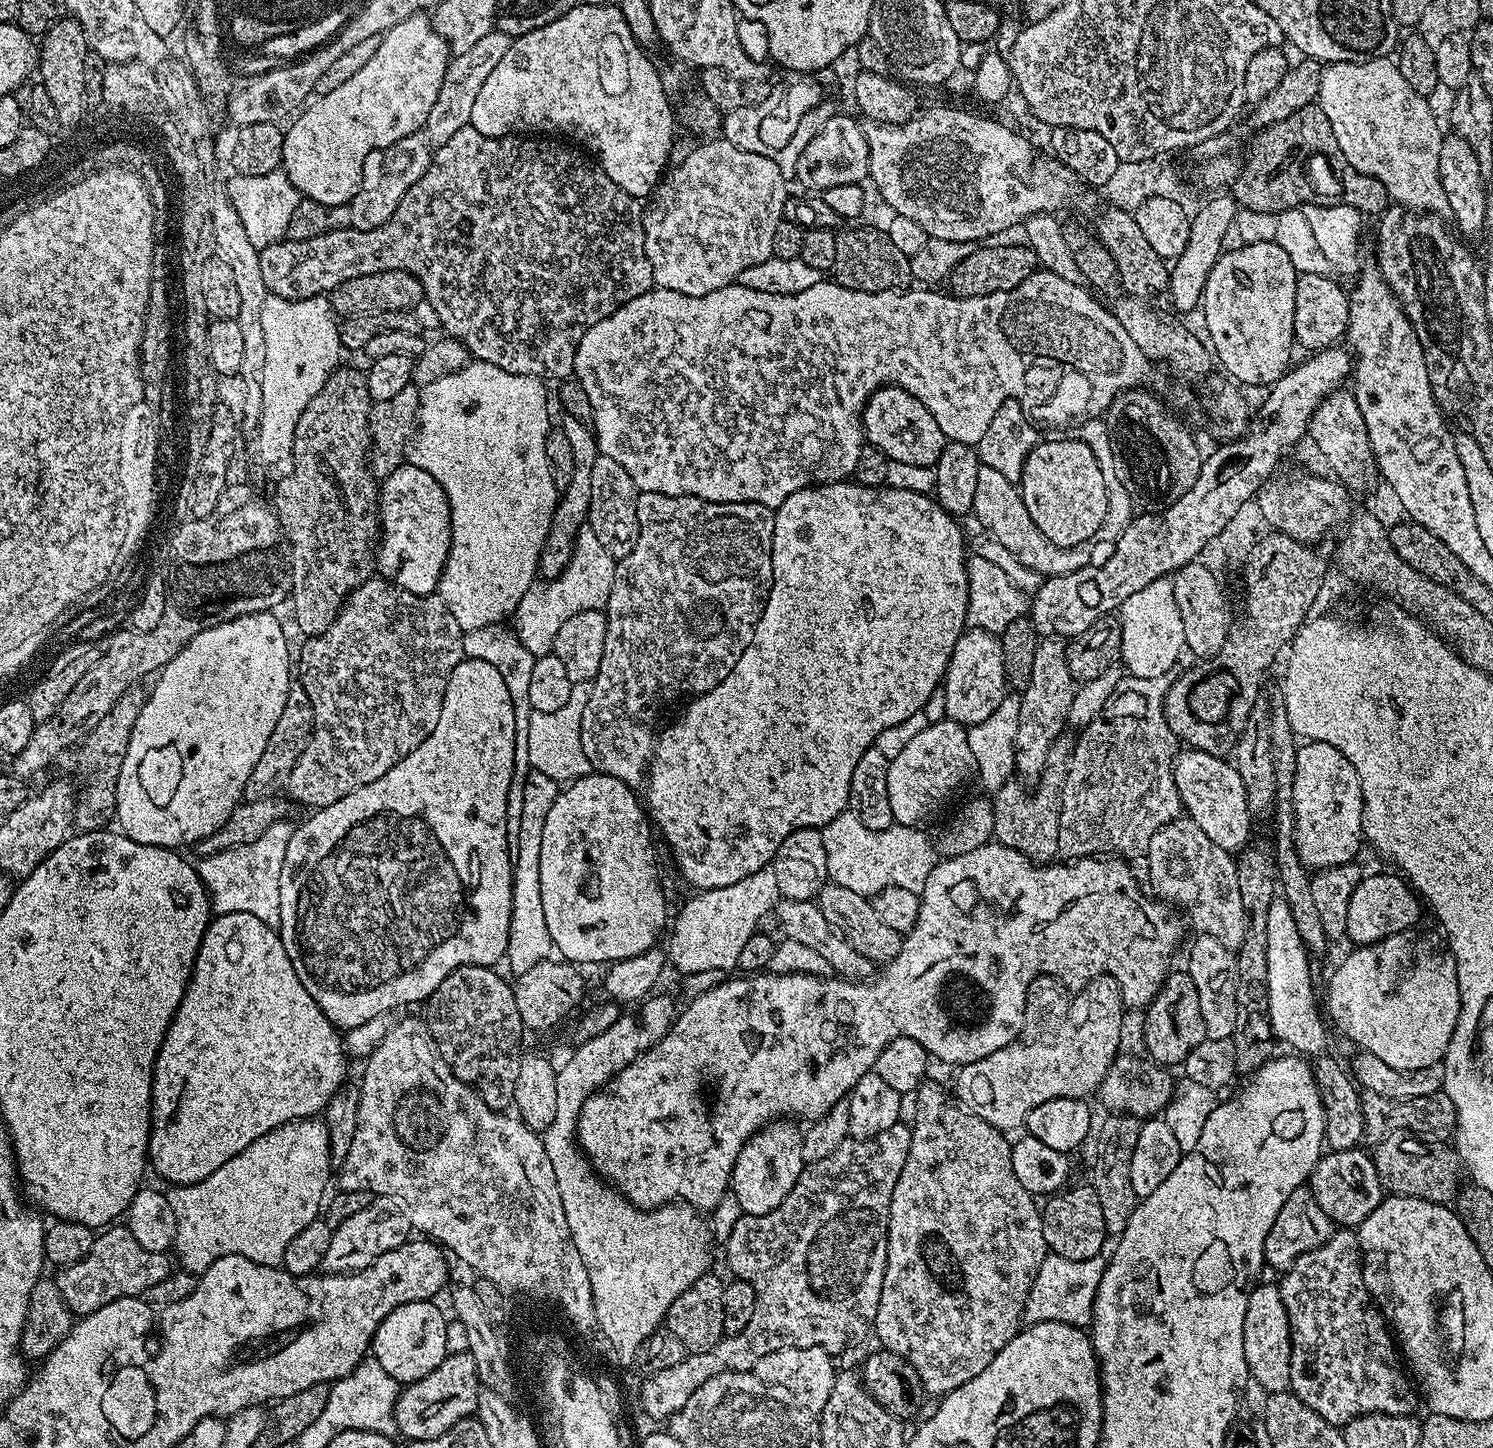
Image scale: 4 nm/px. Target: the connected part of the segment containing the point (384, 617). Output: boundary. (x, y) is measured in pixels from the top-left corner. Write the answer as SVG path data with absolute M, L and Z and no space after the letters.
M370 578L358 585L346 597L344 607L340 609L332 625L321 636L310 636L303 642L305 644L304 649L300 652L298 683L306 690L306 694L310 694L310 706L314 706L316 727L312 730L312 737L308 739L308 745L302 758L298 758L298 762L290 774L286 796L297 805L305 804L308 810L315 810L330 806L334 802L338 802L338 798L346 798L346 794L354 794L354 790L382 778L382 774L386 774L386 770L390 770L390 766L402 762L402 758L406 758L406 754L410 754L418 746L422 746L422 742L426 742L426 738L434 730L434 726L438 726L438 714L442 714L442 698L446 694L446 682L450 678L454 666L458 666L458 662L465 659L465 654L463 652L463 635L458 622L454 622L454 614L450 614L446 602L440 595L410 594L410 590L402 590L391 580L383 578Z

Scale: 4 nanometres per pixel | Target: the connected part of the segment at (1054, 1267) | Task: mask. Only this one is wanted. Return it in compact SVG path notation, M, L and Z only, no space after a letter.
M1049 1253L1028 1291L1023 1321L1027 1325L1038 1322L1062 1322L1076 1327L1087 1327L1091 1323L1098 1282L1102 1280L1106 1264L1107 1259L1101 1255L1078 1260Z

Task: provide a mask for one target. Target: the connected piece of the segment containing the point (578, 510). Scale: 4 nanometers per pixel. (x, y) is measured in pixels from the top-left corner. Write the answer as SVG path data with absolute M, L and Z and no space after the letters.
M564 416L560 430L566 434L570 446L573 447L574 474L571 475L570 485L564 488L558 496L554 518L550 522L550 534L546 538L544 548L540 551L539 575L544 578L555 578L566 570L572 558L572 551L576 545L576 535L585 527L590 510L590 473L594 462L599 456L596 435L589 425L584 425L576 418Z

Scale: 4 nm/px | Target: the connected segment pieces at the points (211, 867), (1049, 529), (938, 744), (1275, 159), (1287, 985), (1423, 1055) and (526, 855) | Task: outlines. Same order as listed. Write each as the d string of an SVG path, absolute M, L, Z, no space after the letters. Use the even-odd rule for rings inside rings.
M288 820L274 823L262 838L249 845L224 849L203 857L198 864L200 881L208 892L208 903L216 916L226 914L254 914L254 918L266 922L274 929L280 927L280 895L278 886L282 878L282 862L286 858L286 846L290 846L293 825Z
M1041 439L1024 459L1018 487L1026 510L1056 548L1073 548L1091 541L1106 518L1110 491L1104 468L1092 444L1073 440Z
M947 718L940 721L929 722L922 730L922 734L915 736L905 748L902 754L898 754L888 765L888 789L890 790L890 810L893 821L902 824L906 828L915 828L923 825L927 816L932 816L952 795L956 788L964 784L964 779L974 772L974 754L970 754L970 742L968 741L968 728L963 724Z
M1315 103L1307 104L1282 122L1257 131L1256 141L1255 136L1251 141L1253 144L1248 157L1243 157L1240 176L1230 188L1237 205L1250 210L1277 213L1307 204L1350 204L1368 218L1383 214L1389 208L1390 201L1386 186L1382 186L1378 178L1352 172L1352 180L1340 181L1339 174L1322 153L1312 152L1308 160L1304 156L1296 156L1296 151L1306 147L1308 140L1319 138L1320 128L1322 132L1320 105Z
M1276 894L1270 904L1267 919L1267 963L1269 1019L1273 1035L1297 1053L1319 1058L1327 1053L1327 1023L1316 1008L1312 992L1310 954L1301 942L1301 935L1290 915L1290 906L1283 896ZM1321 1016L1321 1019L1320 1019ZM1281 1039L1281 1040L1280 1040Z
M1409 930L1399 932L1390 938L1382 938L1382 942L1373 944L1361 944L1353 947L1352 953L1337 966L1332 972L1332 981L1328 984L1328 1014L1326 1016L1340 1032L1345 1032L1357 1045L1357 1049L1374 1054L1374 1058L1382 1058L1382 1062L1394 1066L1394 1070L1422 1070L1422 1066L1434 1066L1441 1063L1446 1050L1450 1046L1450 1038L1454 1034L1454 1026L1458 1026L1458 1014L1460 1013L1460 991L1458 990L1458 970L1456 959L1452 956L1452 950L1443 939L1436 936L1427 936L1421 930Z
M531 771L526 778L523 791L522 818L519 819L518 858L512 861L512 909L510 910L510 930L508 931L508 968L517 977L534 970L544 960L553 955L550 930L546 927L546 914L542 910L542 830L546 826L546 814L562 791L561 785L546 774Z

